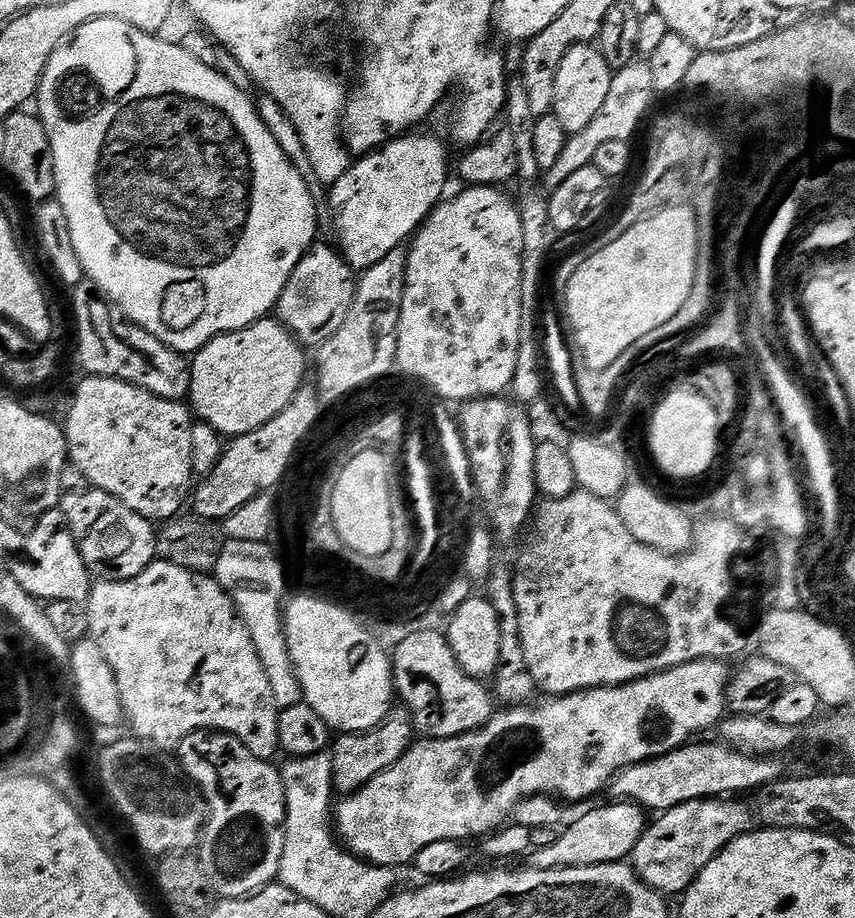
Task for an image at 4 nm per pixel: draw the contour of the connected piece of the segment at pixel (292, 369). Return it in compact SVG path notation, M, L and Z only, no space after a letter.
M276 318L216 336L191 357L191 411L224 438L258 430L287 407L305 383L304 353L301 343Z

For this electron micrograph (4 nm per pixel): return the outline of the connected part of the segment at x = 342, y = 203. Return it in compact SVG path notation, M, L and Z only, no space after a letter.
M413 130L375 152L361 155L357 164L349 163L346 174L330 185L328 204L340 239L338 248L353 270L374 266L390 250L411 241L436 205L445 199L449 145L424 131Z

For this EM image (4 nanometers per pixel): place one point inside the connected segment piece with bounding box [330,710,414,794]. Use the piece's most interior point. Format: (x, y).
(357, 757)

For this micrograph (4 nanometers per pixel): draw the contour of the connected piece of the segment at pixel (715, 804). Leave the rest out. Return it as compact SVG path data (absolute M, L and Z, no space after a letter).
M709 798L706 800L691 800L690 802L686 802L685 804L679 804L678 806L674 806L668 812L661 812L659 815L655 817L656 821L649 823L647 827L644 829L644 833L642 834L642 838L638 842L638 846L635 850L632 851L632 855L630 857L630 863L633 868L636 869L636 872L647 884L654 889L655 892L662 892L665 894L671 894L671 892L677 892L677 894L683 894L687 892L688 887L691 886L692 883L696 880L696 875L703 870L708 863L710 863L714 857L717 856L726 846L730 846L730 842L734 842L739 836L746 835L747 832L753 831L754 824L752 824L752 816L754 820L754 812L747 808L744 804L739 804L739 799L736 798Z

